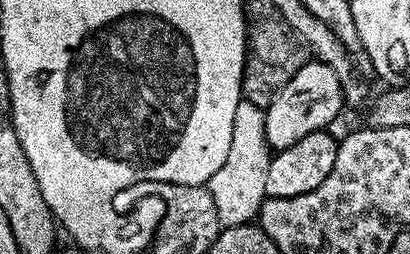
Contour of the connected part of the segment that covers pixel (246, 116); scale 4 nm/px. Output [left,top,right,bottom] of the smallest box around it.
[206,98,271,226]

